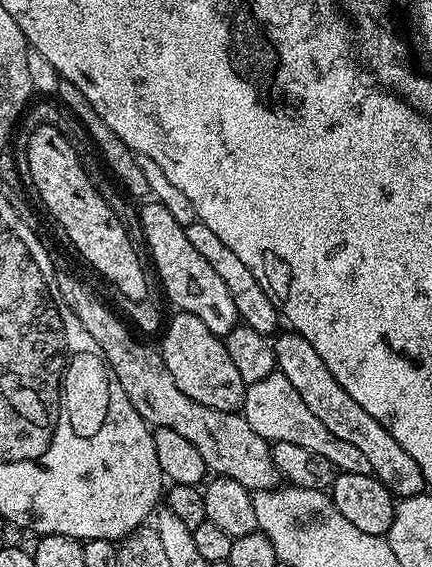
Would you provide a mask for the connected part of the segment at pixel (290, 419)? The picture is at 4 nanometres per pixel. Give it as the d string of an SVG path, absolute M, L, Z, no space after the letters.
M278 370L269 377L262 378L261 381L246 384L241 414L245 421L249 421L253 433L267 440L268 444L301 445L301 449L309 449L309 453L317 453L325 457L325 461L334 465L336 472L371 474L369 460L356 447L349 445L349 441L341 441L341 437L333 437L333 433L329 433L329 429L325 429L325 425L321 425L321 421L313 417L312 411L305 406L305 401L301 401L289 377L285 377Z

